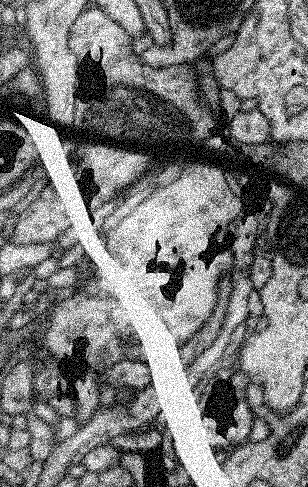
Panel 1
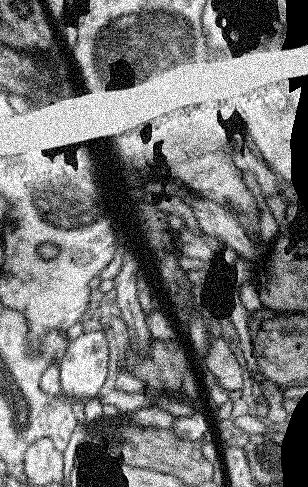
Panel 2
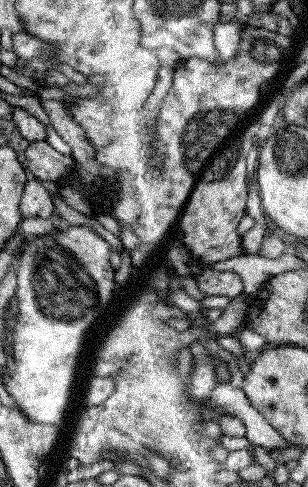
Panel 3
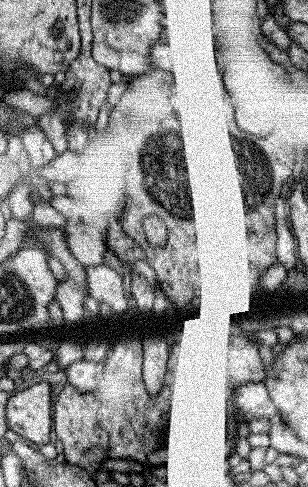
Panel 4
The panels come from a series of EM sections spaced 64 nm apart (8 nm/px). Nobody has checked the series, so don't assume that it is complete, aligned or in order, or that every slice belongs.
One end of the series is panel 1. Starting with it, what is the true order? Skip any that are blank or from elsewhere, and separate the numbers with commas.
1, 2, 3, 4

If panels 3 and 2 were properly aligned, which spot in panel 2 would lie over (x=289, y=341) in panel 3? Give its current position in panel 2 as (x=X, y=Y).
(x=288, y=310)

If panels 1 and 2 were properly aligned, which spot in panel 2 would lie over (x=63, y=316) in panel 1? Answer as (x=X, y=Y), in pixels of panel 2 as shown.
(x=191, y=293)

